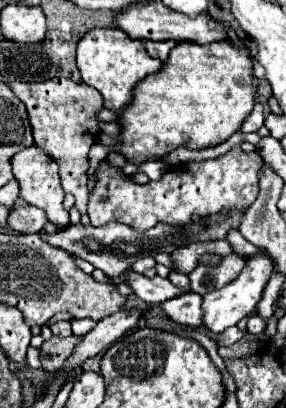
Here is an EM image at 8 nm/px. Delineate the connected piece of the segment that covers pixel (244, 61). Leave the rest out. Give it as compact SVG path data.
M218 40L206 46L194 42L176 42L166 64L154 76L142 80L138 88L134 88L132 104L126 106L120 114L120 124L124 130L120 134L120 144L116 150L124 154L128 162L140 164L144 160L158 160L162 158L162 154L168 154L180 144L186 144L188 148L206 148L228 140L250 116L258 98L252 64L254 58L250 56L250 52L236 46L232 40Z

